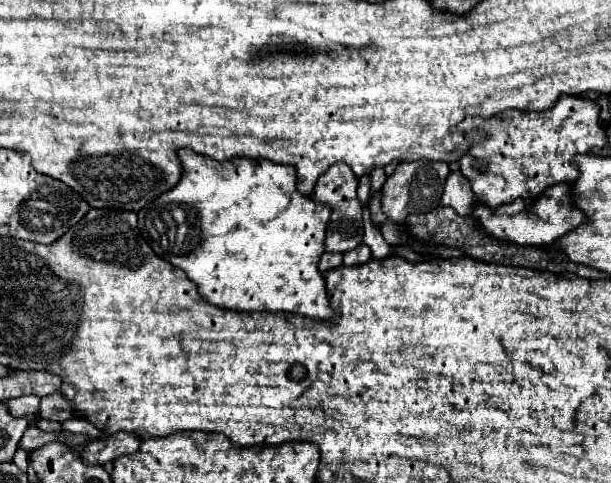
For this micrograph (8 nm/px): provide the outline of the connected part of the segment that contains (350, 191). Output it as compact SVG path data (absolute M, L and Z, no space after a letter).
M338 162L326 174L322 174L322 178L318 178L318 184L310 194L310 198L314 202L324 202L324 204L332 206L332 216L330 216L330 222L326 228L326 250L328 252L344 254L348 250L354 250L358 244L362 244L362 238L364 238L362 204L356 196L356 186L358 186L356 174L350 170L350 166L346 166L344 162Z

